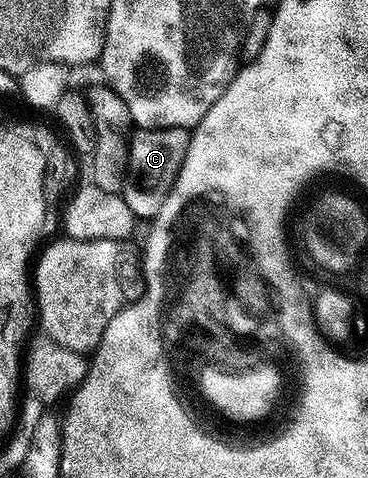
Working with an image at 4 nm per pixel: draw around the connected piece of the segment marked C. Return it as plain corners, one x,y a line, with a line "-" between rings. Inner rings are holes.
171,127
170,129
138,128
132,134
129,152
129,171
123,190
127,207
131,207
134,218
152,219
167,199
171,187
177,182
183,159
189,150
190,130

